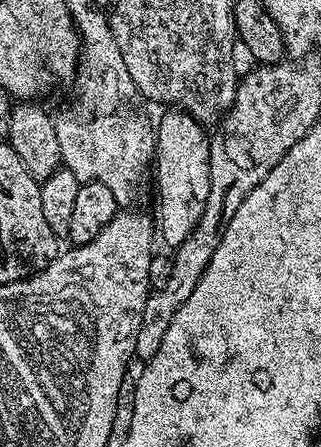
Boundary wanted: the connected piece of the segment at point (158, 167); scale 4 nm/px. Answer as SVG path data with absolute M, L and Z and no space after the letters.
M173 108L173 113L165 115L156 125L156 155L154 158L154 177L156 173L156 213L154 225L158 230L158 237L169 247L181 245L198 227L198 219L202 219L202 211L206 207L206 199L210 195L210 137L205 126L195 121L183 109Z

